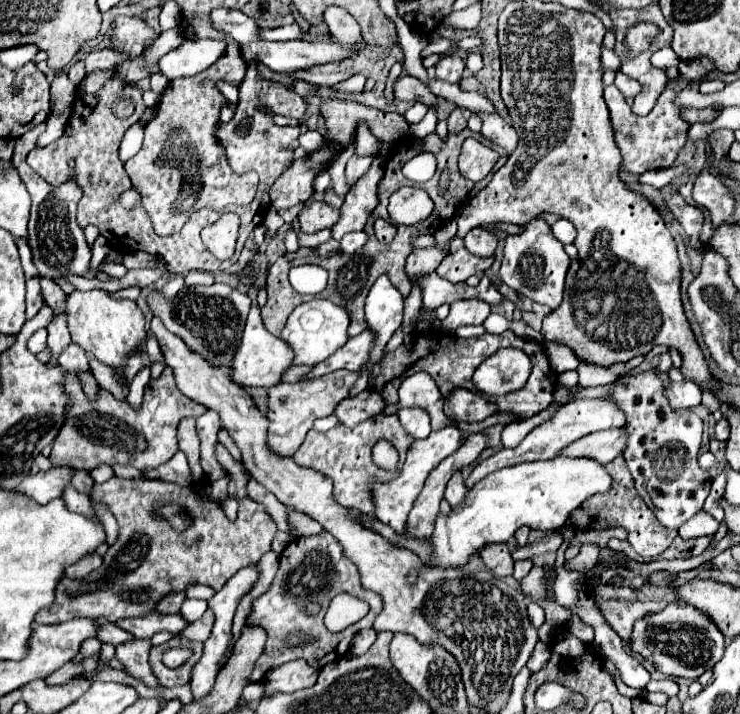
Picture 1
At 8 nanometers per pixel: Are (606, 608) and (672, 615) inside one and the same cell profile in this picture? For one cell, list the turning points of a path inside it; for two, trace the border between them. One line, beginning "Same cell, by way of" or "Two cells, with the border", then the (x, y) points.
Two cells, with the border (629, 644), (634, 625), (640, 619), (645, 619), (648, 615), (663, 611), (671, 600)

